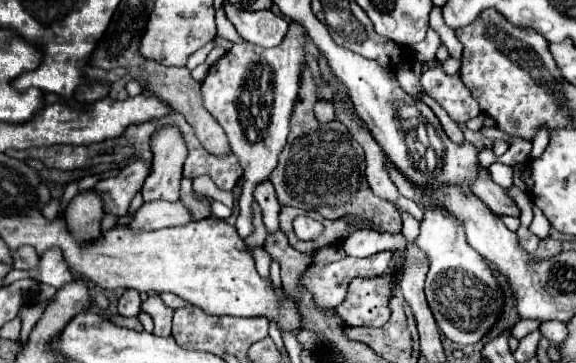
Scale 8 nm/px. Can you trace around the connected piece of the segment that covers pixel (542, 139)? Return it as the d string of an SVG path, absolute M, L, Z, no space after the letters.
M540 128L540 132L536 134L536 138L534 138L534 142L532 142L532 158L540 158L540 156L542 156L542 152L544 152L546 146L548 146L548 140L550 140L548 130L546 130L546 128Z

